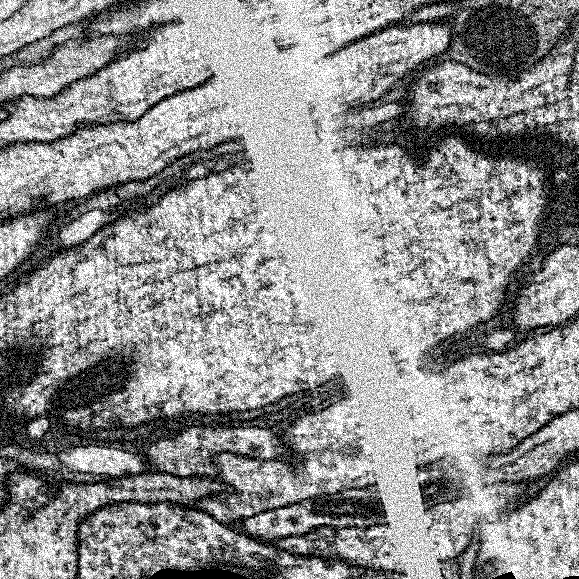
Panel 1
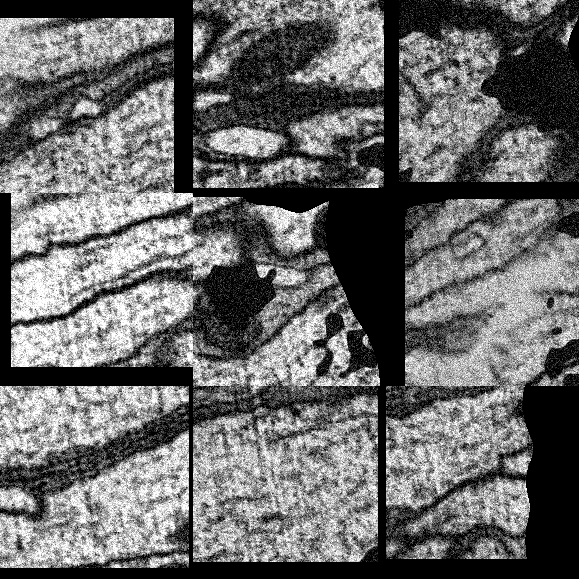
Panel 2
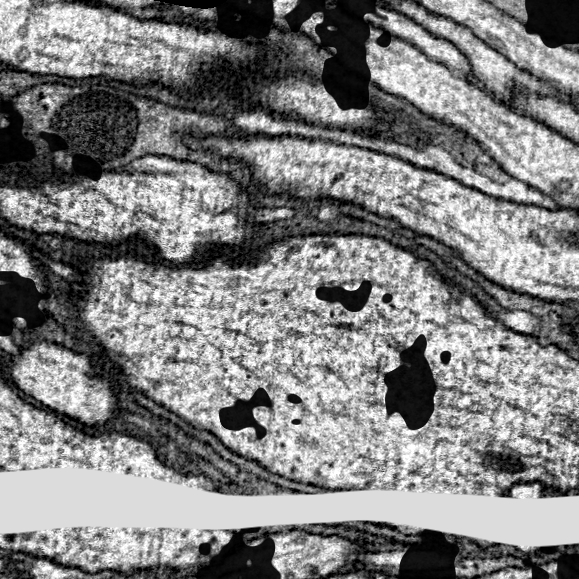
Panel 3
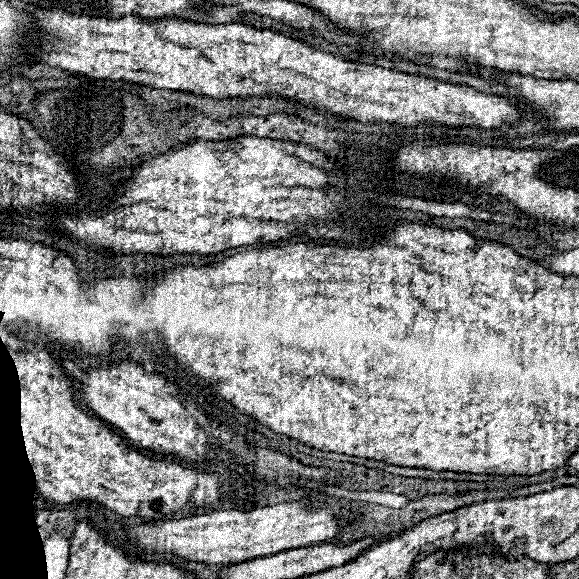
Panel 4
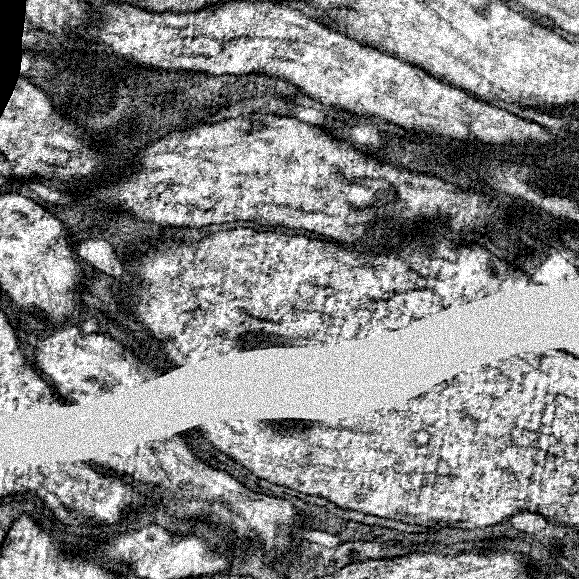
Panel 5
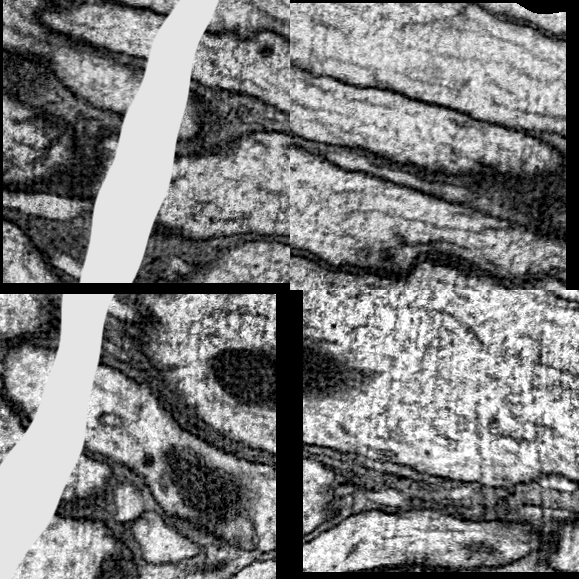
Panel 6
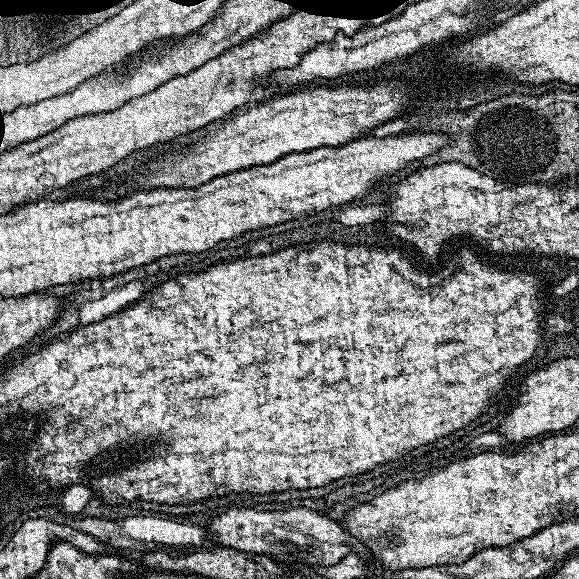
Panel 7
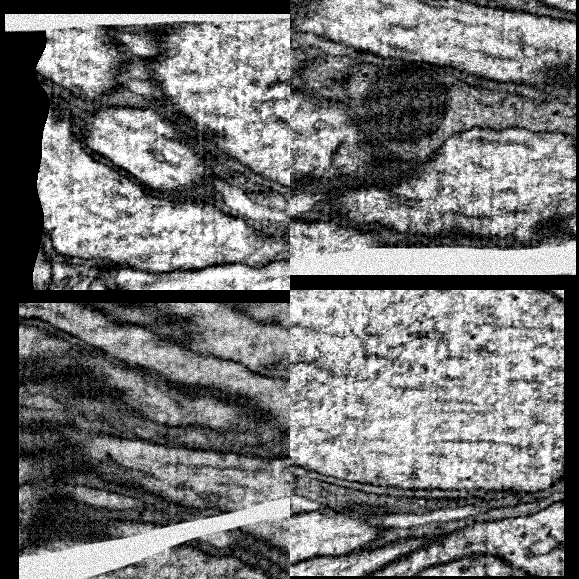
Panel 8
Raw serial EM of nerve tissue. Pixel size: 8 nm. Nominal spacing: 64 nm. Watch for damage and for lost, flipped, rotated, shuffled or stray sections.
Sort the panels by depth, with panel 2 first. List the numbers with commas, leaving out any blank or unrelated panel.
2, 1, 7, 3, 8, 4, 5, 6

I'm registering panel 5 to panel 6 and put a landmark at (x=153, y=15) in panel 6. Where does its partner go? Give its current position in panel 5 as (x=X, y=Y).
(x=205, y=22)

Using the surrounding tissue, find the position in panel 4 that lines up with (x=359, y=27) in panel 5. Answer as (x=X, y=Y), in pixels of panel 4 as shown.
(x=357, y=51)

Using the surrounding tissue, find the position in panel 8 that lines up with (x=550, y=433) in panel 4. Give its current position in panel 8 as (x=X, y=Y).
(x=546, y=458)

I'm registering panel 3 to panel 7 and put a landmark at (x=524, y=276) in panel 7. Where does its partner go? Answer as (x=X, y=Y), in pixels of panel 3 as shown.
(x=82, y=250)

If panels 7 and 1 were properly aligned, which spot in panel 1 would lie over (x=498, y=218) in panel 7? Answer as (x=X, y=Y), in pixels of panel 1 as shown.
(x=487, y=116)

